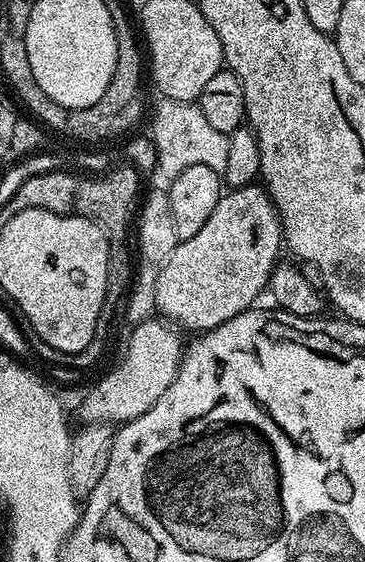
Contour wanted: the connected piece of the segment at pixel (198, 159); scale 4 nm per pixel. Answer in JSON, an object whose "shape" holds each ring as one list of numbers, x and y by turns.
{"shape":[[160,100,160,105,155,109,155,118,151,121,149,136,157,151,157,163,153,180,159,187,166,186,185,167,213,167,213,171,222,174,225,163,229,157,229,143,227,134,217,131,201,115,201,107,195,101]]}

